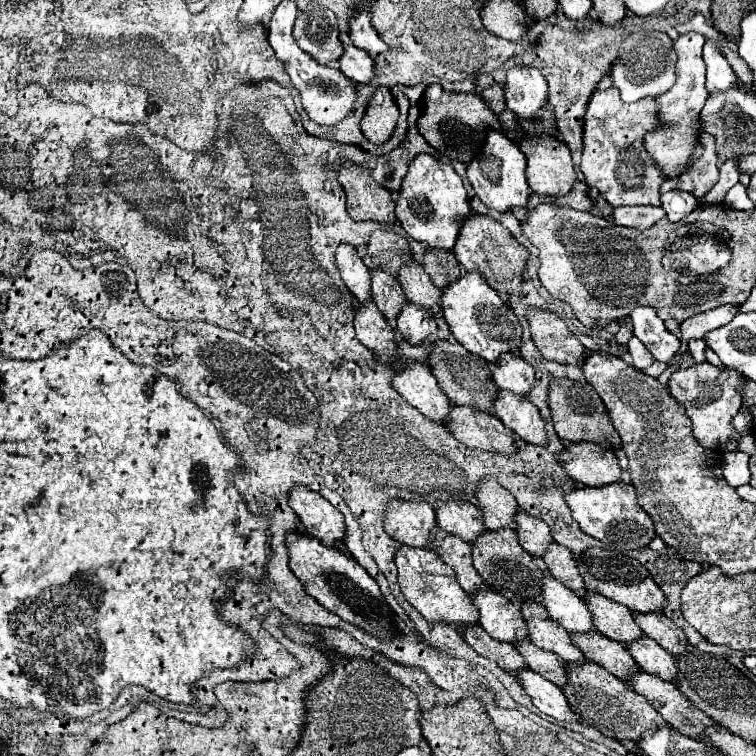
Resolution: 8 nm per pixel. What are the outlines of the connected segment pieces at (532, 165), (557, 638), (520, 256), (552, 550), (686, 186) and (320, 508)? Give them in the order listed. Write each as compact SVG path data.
M534 136L522 140L520 150L528 158L526 174L532 192L546 198L560 198L572 190L576 172L566 144L552 136Z
M538 602L522 604L522 616L528 622L530 640L538 648L558 654L568 664L586 662L586 656L582 654L582 650L578 650L578 646L574 646L574 642L570 640L570 634L550 618L550 614L542 604Z
M472 214L470 220L466 220L466 224L462 226L462 232L458 236L458 244L454 246L454 254L456 254L456 260L468 272L478 270L480 276L486 278L488 286L492 286L502 298L522 294L522 290L520 290L522 272L530 262L530 254L522 244L518 244L512 238L512 234L498 220L492 220L490 216Z
M550 544L550 548L546 550L546 554L542 556L542 560L546 562L548 570L552 572L552 576L564 584L566 588L570 588L576 596L584 598L588 588L584 586L584 578L580 576L578 572L578 564L572 556L572 552L566 548L566 546L560 546L560 544Z
M702 132L702 144L706 146L706 150L700 156L700 160L696 160L696 164L686 174L666 180L662 184L662 192L686 190L696 198L702 198L712 190L712 186L716 184L716 162L718 162L718 156L714 152L714 136Z
M294 486L290 494L290 506L298 512L304 530L326 546L344 546L344 536L346 536L346 524L342 512L332 506L328 500L318 496L316 492L310 492L308 488Z

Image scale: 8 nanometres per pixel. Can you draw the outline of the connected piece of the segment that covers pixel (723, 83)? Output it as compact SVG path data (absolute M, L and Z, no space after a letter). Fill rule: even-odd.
M706 42L703 47L702 57L706 68L708 68L708 76L706 76L708 94L726 92L730 88L738 88L740 86L740 78L734 74L734 70L726 62L726 58L720 54L716 44Z

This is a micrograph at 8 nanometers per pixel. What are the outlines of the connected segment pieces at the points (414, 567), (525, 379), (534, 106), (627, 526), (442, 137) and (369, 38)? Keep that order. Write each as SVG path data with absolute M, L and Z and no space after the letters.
M400 546L396 552L396 568L398 568L398 582L406 596L406 600L428 620L428 622L442 622L454 626L476 626L480 620L480 612L474 606L472 598L454 578L450 566L442 564L434 550L426 548L406 548Z
M502 356L502 364L496 364L492 372L498 388L514 392L516 396L528 398L530 392L534 390L536 384L534 368L520 356Z
M514 66L506 72L506 106L524 120L536 120L548 100L548 84L536 68Z
M614 482L614 484L602 486L602 488L582 486L582 488L566 494L566 502L572 510L574 520L578 520L580 528L586 534L594 536L596 540L606 542L612 548L618 548L618 550L646 548L656 536L650 514L642 510L642 506L638 504L634 486L628 482Z
M432 84L424 92L424 112L418 118L418 130L434 150L468 166L474 160L474 156L480 154L480 150L484 148L486 132L488 130L502 132L502 126L496 114L490 108L486 108L480 96L454 94L442 90L440 84Z
M366 12L352 14L352 16L356 16L356 18L350 18L350 28L352 28L350 38L352 38L352 42L354 42L358 48L366 50L366 52L368 52L370 56L374 56L374 58L376 58L378 54L390 50L388 44L384 44L384 40L382 40L382 38L378 36L378 32L372 28L370 16L366 16Z

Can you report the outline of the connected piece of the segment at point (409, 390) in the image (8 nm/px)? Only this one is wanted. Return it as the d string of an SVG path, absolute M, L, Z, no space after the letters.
M408 362L408 368L396 374L392 386L432 422L446 424L446 420L450 420L452 402L442 388L438 388L438 382L426 364Z

